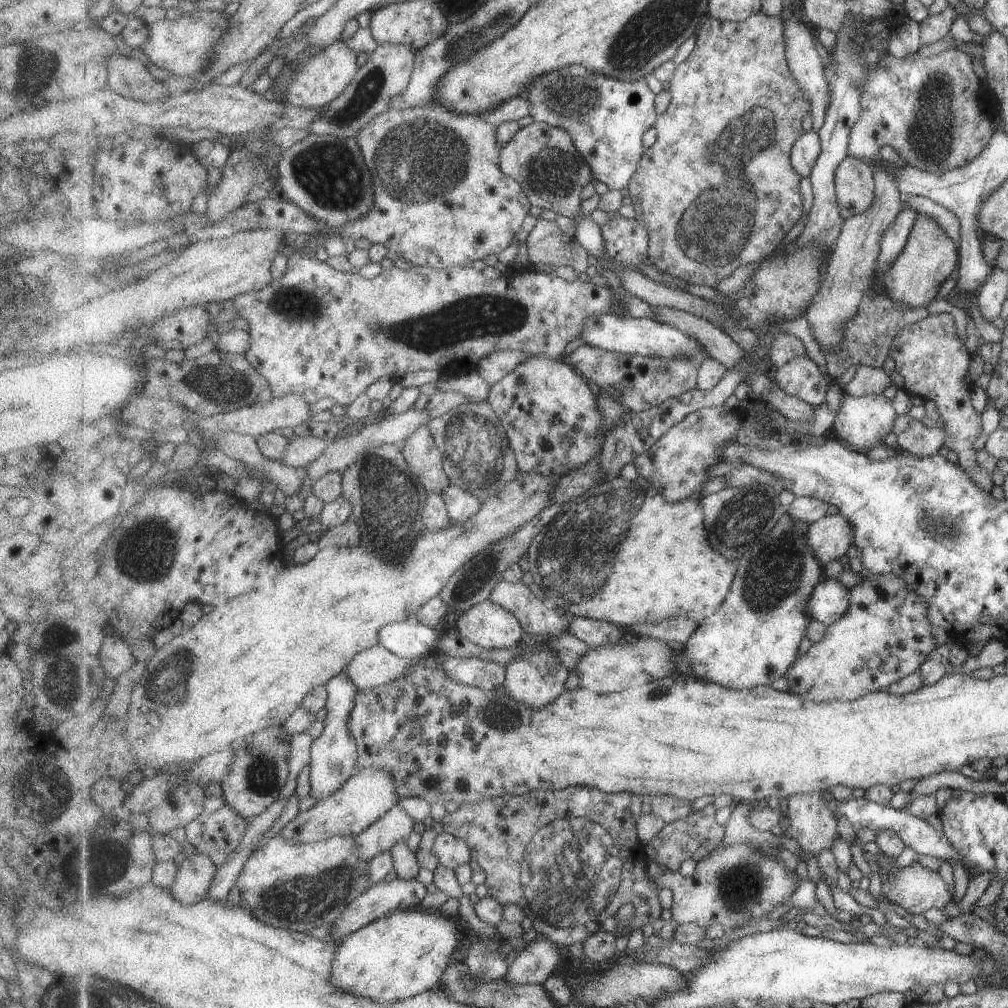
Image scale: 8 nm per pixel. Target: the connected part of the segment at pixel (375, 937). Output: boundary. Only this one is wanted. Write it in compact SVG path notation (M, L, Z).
M415 908L395 911L378 918L367 926L351 933L339 942L339 948L332 962L331 982L341 990L376 1001L395 1002L431 991L442 980L451 964L453 953L466 940L472 939L459 917L448 917L435 909Z

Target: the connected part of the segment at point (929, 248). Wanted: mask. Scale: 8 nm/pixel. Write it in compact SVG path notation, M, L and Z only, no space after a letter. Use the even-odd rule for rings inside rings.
M918 214L901 252L882 274L885 287L882 292L891 302L911 308L927 307L955 268L955 262L957 250L943 229L927 215Z

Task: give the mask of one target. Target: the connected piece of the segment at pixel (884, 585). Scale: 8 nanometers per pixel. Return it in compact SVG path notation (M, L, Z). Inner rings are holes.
M891 575L874 576L853 587L850 592L849 612L828 626L823 640L813 644L795 662L795 670L786 672L791 692L801 698L818 703L829 701L854 701L888 686L913 673L929 653L936 650L930 629L933 624L927 616L926 603L901 579Z

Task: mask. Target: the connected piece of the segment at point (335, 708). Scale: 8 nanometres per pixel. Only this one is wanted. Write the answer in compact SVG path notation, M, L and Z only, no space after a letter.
M345 672L334 676L327 684L328 703L327 714L324 720L325 730L315 739L312 746L311 773L309 775L310 793L320 801L334 795L359 770L356 762L359 756L356 741L348 729L348 720L353 710L354 698L359 689L353 684Z

